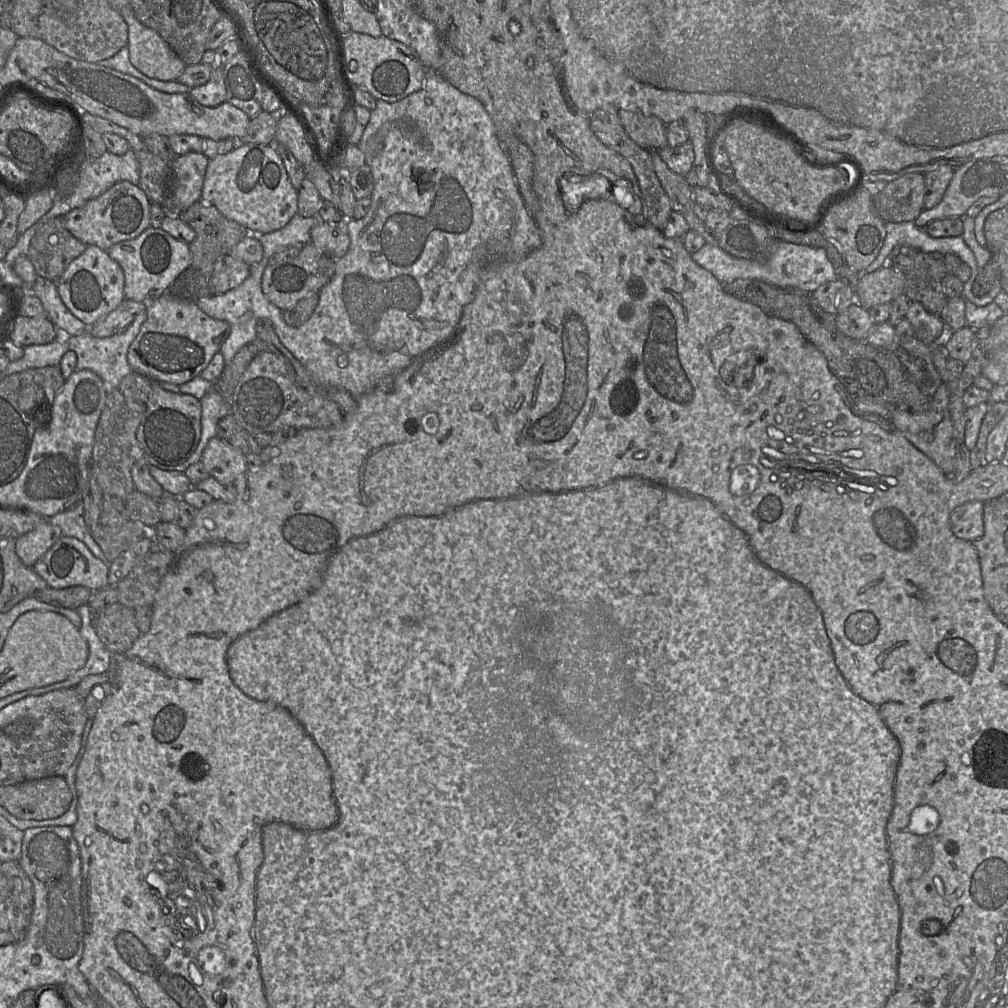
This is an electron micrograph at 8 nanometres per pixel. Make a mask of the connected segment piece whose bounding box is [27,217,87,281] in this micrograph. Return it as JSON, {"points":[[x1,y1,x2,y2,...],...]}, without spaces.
{"points":[[55,217,44,223,33,235,27,256,37,275,57,281,70,262,86,248,86,244,63,226,62,217]]}

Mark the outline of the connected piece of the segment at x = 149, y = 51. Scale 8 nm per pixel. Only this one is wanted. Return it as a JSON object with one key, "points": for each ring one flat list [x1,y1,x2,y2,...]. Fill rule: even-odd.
{"points":[[130,6,119,12,128,26,127,47,132,65,149,78,177,81,186,64,158,32,137,20]]}

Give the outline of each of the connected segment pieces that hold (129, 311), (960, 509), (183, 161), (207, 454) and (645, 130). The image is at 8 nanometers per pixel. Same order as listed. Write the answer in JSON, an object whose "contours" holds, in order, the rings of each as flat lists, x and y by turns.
{"contours":[[[124,299,122,303,101,320,88,328,88,332,98,338,123,333,136,316,148,309,148,303]],[[972,500,956,507,950,516,953,533,968,541,975,541,984,534,984,502]],[[203,153,175,156,171,162,172,179,163,209,166,215,178,216,193,203,201,200,208,158]],[[215,436,209,440,200,462,208,474,221,483,233,483,247,471,245,455]],[[618,109,619,120,628,137,647,150,659,150,668,145,666,126,661,119,635,109]]]}

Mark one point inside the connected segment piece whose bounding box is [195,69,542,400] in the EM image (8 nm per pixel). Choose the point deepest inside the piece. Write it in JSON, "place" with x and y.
{"place":[445,204]}

